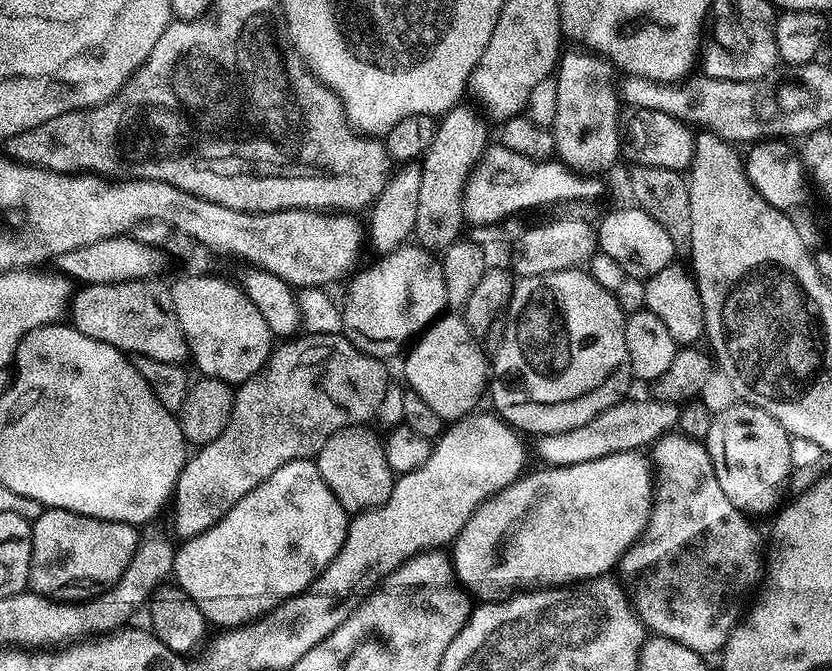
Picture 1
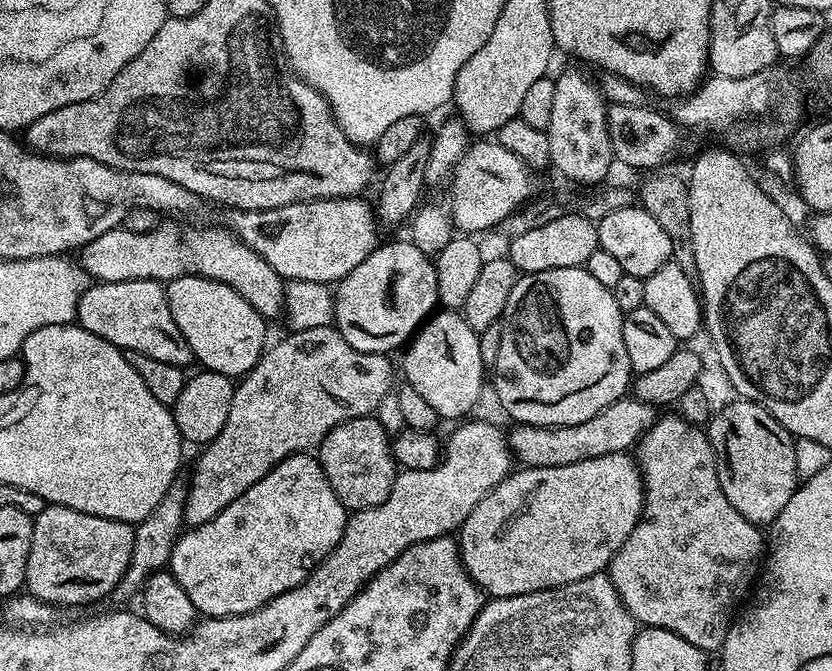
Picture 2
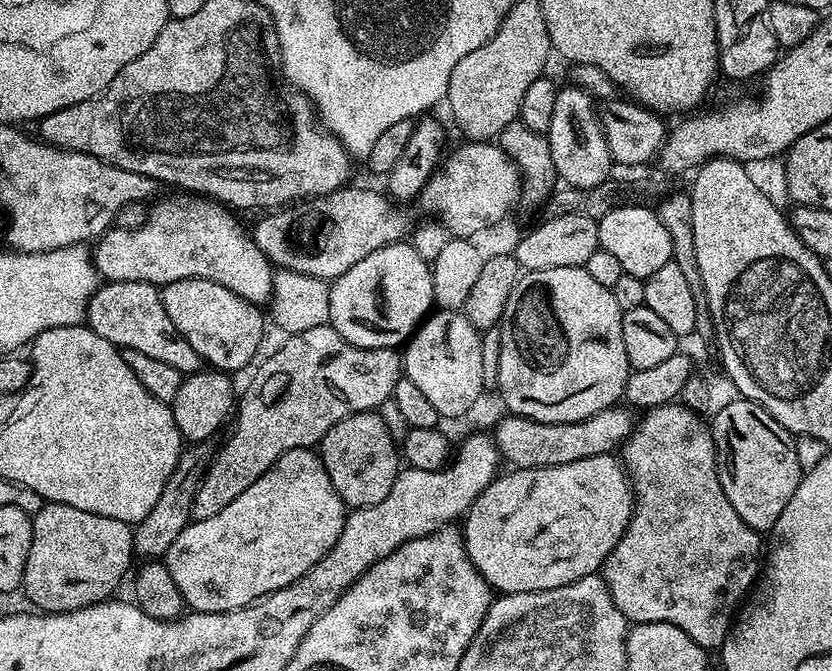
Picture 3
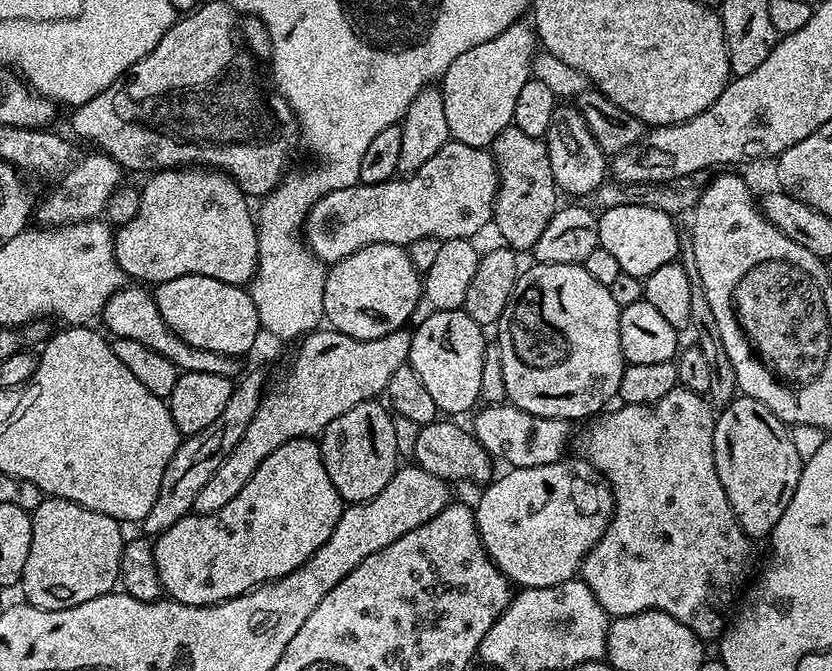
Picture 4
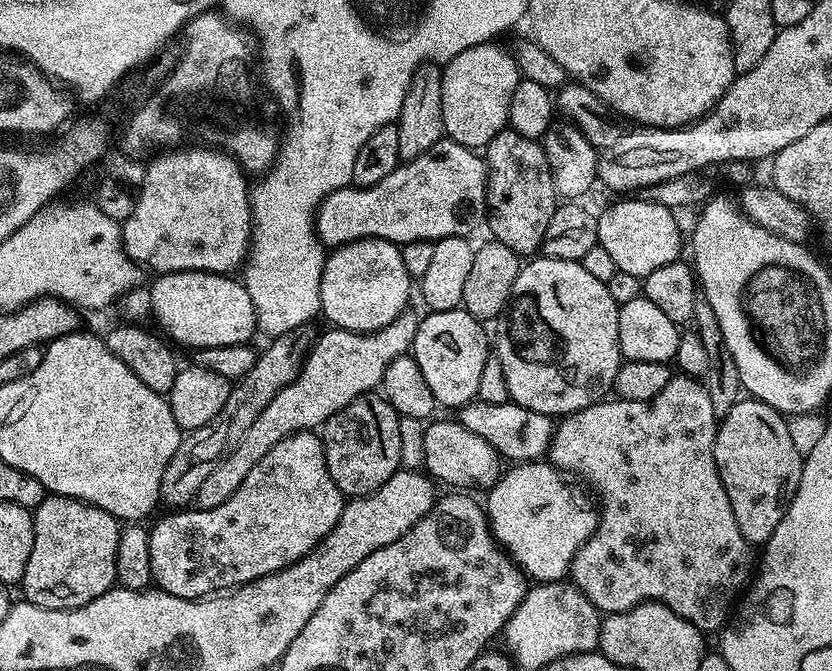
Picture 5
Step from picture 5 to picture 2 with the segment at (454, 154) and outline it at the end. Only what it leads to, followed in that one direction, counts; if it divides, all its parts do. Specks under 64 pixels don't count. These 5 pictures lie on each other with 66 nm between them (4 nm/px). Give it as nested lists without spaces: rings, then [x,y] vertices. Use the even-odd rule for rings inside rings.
[[[495,142],[473,143],[450,177],[453,225],[464,234],[484,232],[487,228],[495,229],[531,197],[528,196],[532,192],[531,175],[533,173],[528,165],[522,163],[510,150],[506,150],[506,146]],[[342,196],[339,200],[305,200],[265,212],[228,210],[223,213],[227,231],[261,256],[285,281],[305,280],[335,285],[358,262],[378,247],[378,216],[364,198]]]

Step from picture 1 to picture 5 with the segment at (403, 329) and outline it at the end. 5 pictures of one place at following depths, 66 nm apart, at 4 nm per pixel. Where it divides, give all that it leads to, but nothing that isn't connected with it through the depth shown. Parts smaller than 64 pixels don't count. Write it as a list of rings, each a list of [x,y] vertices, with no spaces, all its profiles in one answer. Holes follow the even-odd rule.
[[[365,238],[333,248],[325,255],[320,287],[320,311],[329,325],[345,328],[348,332],[377,332],[382,326],[394,322],[409,307],[408,295],[413,295],[414,279],[407,272],[401,249],[388,240]]]

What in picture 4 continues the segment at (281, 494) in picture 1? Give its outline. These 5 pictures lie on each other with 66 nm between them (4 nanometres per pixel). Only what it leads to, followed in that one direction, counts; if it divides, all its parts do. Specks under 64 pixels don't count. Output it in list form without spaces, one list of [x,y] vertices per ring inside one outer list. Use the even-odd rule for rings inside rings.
[[[312,438],[286,442],[282,446],[278,446],[278,450],[274,450],[274,454],[270,454],[260,463],[258,470],[254,470],[254,474],[246,482],[246,486],[242,486],[242,490],[238,490],[238,494],[234,494],[234,498],[230,498],[230,502],[226,502],[226,506],[222,506],[222,510],[183,516],[178,522],[174,522],[174,526],[170,530],[155,537],[152,552],[163,591],[171,599],[177,600],[179,604],[189,604],[190,606],[221,604],[224,600],[233,600],[235,596],[241,596],[244,592],[250,592],[262,584],[282,578],[286,574],[298,570],[298,566],[305,564],[324,545],[326,538],[330,538],[330,534],[334,534],[334,526],[338,526],[338,518],[344,513],[345,507],[338,490],[334,490],[334,482],[330,482],[330,474],[326,474],[319,443]]]

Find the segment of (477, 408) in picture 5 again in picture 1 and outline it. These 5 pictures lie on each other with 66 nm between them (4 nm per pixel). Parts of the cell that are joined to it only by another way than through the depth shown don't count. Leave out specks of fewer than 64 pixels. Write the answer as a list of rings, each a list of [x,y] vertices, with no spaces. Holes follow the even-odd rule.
[[[625,398],[619,400],[614,406],[602,410],[598,418],[590,418],[583,426],[574,426],[574,430],[566,430],[562,434],[550,434],[541,436],[535,441],[538,453],[545,456],[547,463],[552,466],[574,466],[578,462],[594,462],[594,458],[610,458],[610,454],[622,454],[623,452],[638,452],[647,449],[647,444],[655,445],[663,436],[669,435],[679,425],[681,405],[651,398],[652,400],[632,400]]]

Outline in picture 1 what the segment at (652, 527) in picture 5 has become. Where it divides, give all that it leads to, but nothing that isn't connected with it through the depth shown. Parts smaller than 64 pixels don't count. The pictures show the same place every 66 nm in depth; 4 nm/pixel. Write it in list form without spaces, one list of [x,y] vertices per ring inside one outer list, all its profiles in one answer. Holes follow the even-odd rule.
[[[669,434],[658,441],[659,448],[660,464],[658,460],[658,477],[656,480],[657,486],[654,490],[652,519],[648,521],[648,529],[640,535],[639,540],[636,540],[630,546],[630,550],[626,550],[626,554],[620,559],[618,568],[619,571],[624,571],[625,577],[623,576],[623,579],[626,581],[627,591],[630,593],[636,612],[639,613],[640,619],[644,621],[645,629],[649,633],[670,638],[674,642],[678,642],[682,646],[701,654],[719,653],[723,649],[724,643],[730,638],[733,628],[742,619],[742,609],[745,607],[744,595],[752,587],[754,587],[753,589],[757,587],[758,581],[765,571],[766,556],[762,551],[762,540],[760,544],[760,532],[748,521],[751,519],[745,513],[740,512],[738,506],[734,506],[734,502],[730,502],[730,498],[726,498],[722,486],[718,486],[718,478],[714,474],[714,462],[710,462],[710,454],[703,443],[692,440],[689,436],[683,434]]]

